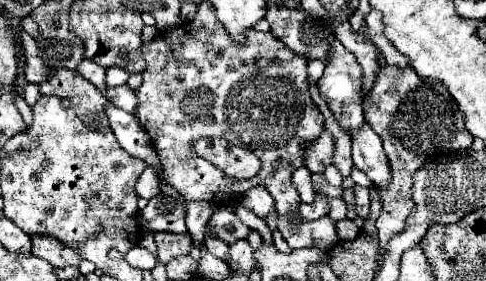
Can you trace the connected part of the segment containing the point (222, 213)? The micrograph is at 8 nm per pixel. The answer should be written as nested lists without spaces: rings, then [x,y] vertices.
[[[219,208],[211,216],[211,220],[207,224],[207,230],[213,234],[213,238],[219,238],[219,240],[223,240],[227,244],[243,240],[249,234],[249,228],[237,218],[235,212],[231,212],[227,208]]]

